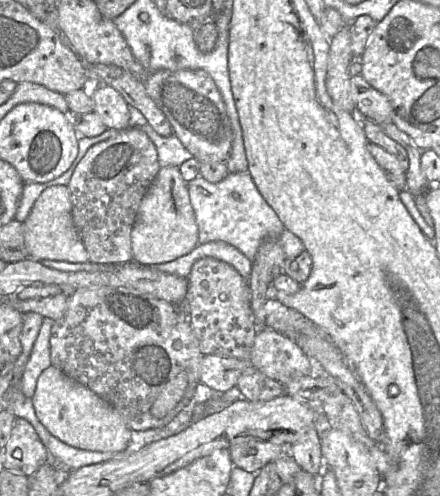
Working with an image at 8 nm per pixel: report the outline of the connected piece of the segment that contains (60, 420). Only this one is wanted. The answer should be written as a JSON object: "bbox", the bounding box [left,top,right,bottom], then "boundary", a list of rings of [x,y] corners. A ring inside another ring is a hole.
{"bbox":[32,365,137,453],"boundary":[[[53,365],[40,374],[32,404],[38,420],[49,433],[74,448],[120,453],[137,444],[135,433],[110,403]]]}

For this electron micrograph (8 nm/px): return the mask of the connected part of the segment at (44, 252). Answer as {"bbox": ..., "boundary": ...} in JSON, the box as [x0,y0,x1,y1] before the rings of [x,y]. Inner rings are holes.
{"bbox":[23,185,89,263],"boundary":[[[54,185],[46,188],[35,201],[23,226],[28,258],[36,261],[59,260],[70,263],[89,261],[86,248],[73,223],[72,203],[67,186]]]}

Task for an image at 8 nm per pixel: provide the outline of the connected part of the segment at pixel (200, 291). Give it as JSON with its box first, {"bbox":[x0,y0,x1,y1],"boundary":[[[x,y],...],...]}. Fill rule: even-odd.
{"bbox":[187,257,257,360],"boundary":[[[212,257],[197,260],[187,278],[190,323],[203,355],[249,360],[257,326],[250,306],[248,280],[231,265]]]}

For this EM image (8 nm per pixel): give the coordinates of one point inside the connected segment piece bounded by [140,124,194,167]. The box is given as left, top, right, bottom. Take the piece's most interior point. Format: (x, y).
(171, 152)

